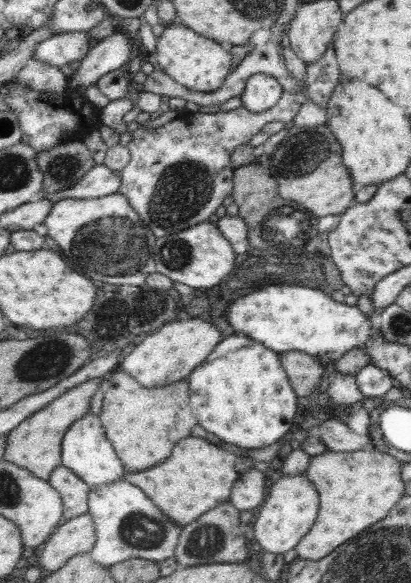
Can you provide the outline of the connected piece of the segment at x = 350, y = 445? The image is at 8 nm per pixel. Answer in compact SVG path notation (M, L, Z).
M336 418L327 419L318 425L313 433L316 433L332 452L350 452L371 447L369 436L349 430L346 422Z

